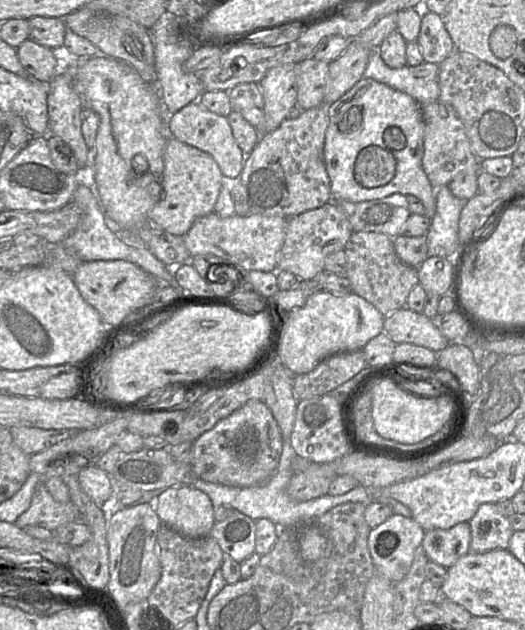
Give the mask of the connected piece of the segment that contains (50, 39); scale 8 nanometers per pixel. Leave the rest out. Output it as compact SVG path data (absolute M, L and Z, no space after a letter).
M36 16L28 19L29 39L50 49L64 45L66 24L61 18Z

